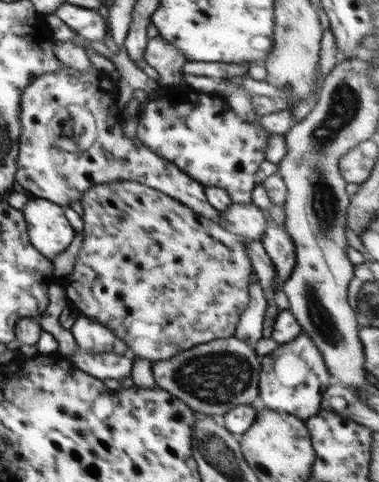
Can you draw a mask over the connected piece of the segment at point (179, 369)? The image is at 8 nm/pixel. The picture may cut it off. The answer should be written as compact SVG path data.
M234 336L196 345L168 360L155 361L152 366L152 375L159 388L206 415L223 415L240 404L259 404L260 372L255 349Z

